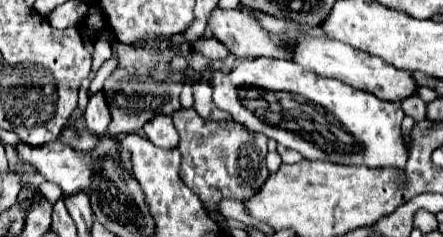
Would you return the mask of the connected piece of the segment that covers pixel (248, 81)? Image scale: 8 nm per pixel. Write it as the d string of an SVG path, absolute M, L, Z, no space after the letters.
M275 58L243 60L231 72L211 70L207 84L213 90L215 106L229 112L235 122L301 152L307 160L395 168L401 172L407 164L409 148L401 134L405 116L401 104L379 100L369 92L355 90L333 78L321 78L289 60Z

